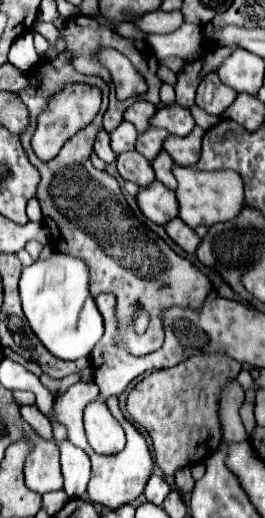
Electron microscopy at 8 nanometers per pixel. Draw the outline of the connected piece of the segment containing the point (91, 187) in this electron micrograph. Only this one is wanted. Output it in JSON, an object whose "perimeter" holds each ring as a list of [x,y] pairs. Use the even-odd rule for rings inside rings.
{"perimeter":[[[67,51],[53,61],[43,59],[41,65],[37,65],[29,73],[31,87],[19,93],[23,103],[29,107],[33,129],[37,125],[37,115],[45,111],[49,99],[57,91],[61,91],[67,83],[91,83],[93,87],[99,87],[103,93],[101,111],[97,113],[97,117],[87,127],[77,131],[63,145],[63,149],[55,159],[39,161],[33,149],[25,149],[31,165],[37,167],[41,175],[37,187],[37,199],[41,203],[43,223],[49,227],[49,231],[53,231],[51,237],[53,237],[53,247],[57,251],[63,251],[73,257],[81,257],[89,263],[91,293],[93,295],[113,293],[117,297],[119,317],[131,317],[135,313],[137,303],[145,307],[145,311],[151,315],[151,323],[145,335],[125,333],[119,343],[133,355],[147,355],[151,351],[157,351],[163,343],[165,331],[163,331],[161,317],[165,309],[187,307],[199,311],[205,297],[209,297],[209,293],[213,291],[213,285],[209,283],[205,273],[201,273],[189,259],[177,255],[155,231],[141,229],[141,221],[133,217],[133,211],[129,209],[125,197],[119,199],[119,195],[123,195],[119,183],[107,171],[99,171],[91,165],[89,155],[97,133],[103,129],[101,119],[107,109],[109,87],[99,77],[83,79],[83,75],[73,69],[71,61],[73,57]]]}

